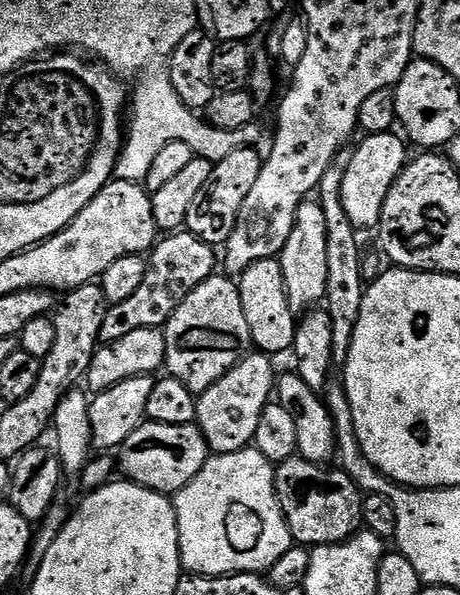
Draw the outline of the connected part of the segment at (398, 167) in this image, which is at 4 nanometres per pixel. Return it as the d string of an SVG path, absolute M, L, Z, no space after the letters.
M391 131L380 135L367 135L360 141L359 148L350 152L351 160L345 170L344 184L341 187L341 201L349 221L360 231L369 228L372 230L378 226L385 197L389 197L389 189L393 189L397 177L409 162L408 144L400 139Z

